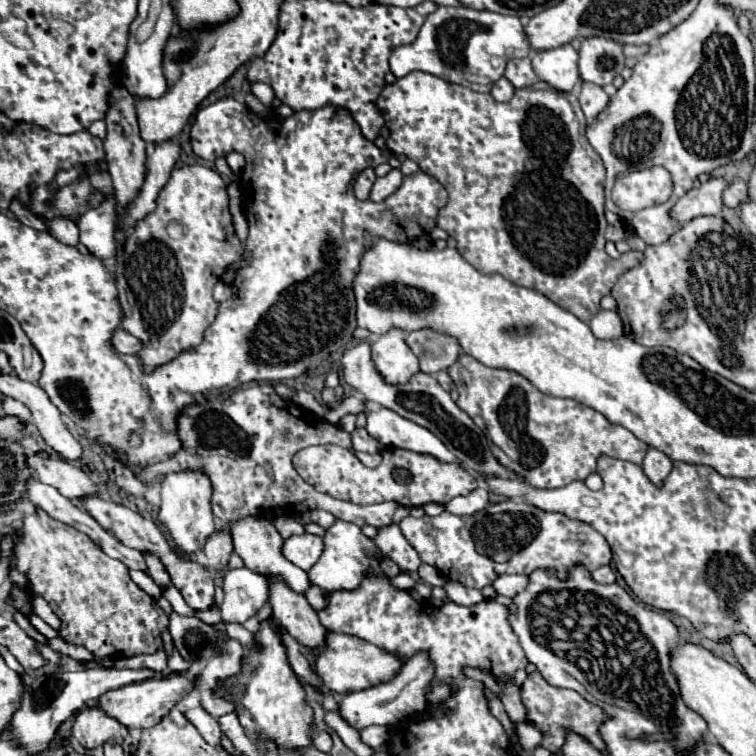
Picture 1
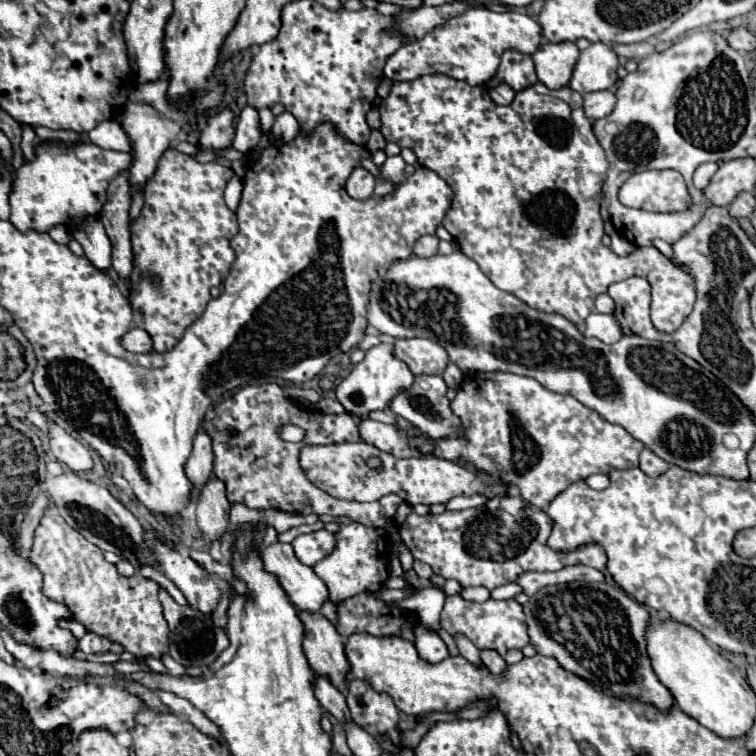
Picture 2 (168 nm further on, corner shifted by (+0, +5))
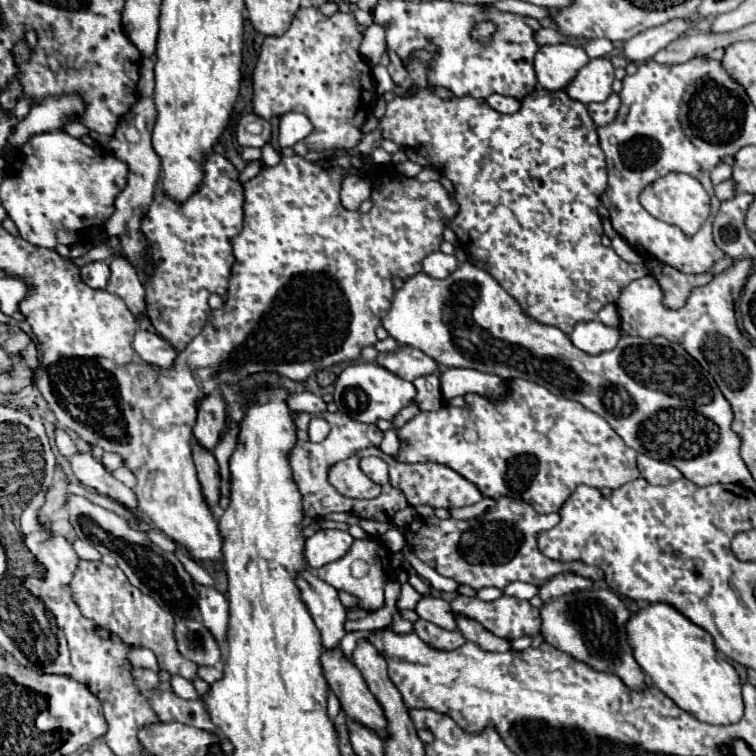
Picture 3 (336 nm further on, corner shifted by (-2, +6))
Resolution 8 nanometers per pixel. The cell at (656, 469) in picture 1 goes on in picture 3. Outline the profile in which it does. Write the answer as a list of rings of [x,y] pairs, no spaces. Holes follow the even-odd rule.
[[[639,454],[637,456],[637,466],[639,466],[639,472],[641,476],[649,482],[649,484],[671,484],[675,480],[681,478],[681,472],[667,464],[667,462],[661,462],[661,460],[655,460],[651,456],[645,456],[645,454]]]

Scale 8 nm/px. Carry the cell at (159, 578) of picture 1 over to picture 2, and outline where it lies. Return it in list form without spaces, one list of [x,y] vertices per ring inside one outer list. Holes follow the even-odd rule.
[[[165,589],[159,591],[159,599],[163,605],[163,615],[169,623],[169,655],[185,667],[191,667],[191,665],[197,665],[203,669],[209,667],[217,659],[217,655],[227,649],[227,633],[221,627],[217,627],[215,623],[211,625],[209,615],[199,613],[191,607],[177,605]]]

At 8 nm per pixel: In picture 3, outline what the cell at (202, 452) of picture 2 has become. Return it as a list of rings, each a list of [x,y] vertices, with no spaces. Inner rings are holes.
[[[211,394],[199,402],[199,414],[197,424],[193,428],[195,440],[201,444],[201,448],[215,448],[219,442],[221,430],[225,426],[225,402],[221,396]]]

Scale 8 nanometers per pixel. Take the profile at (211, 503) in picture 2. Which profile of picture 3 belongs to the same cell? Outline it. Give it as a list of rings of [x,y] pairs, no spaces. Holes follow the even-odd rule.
[[[197,442],[193,444],[193,460],[197,466],[197,478],[199,478],[205,502],[209,504],[209,508],[215,508],[221,498],[221,490],[219,490],[221,478],[217,472],[217,460],[209,450],[203,450]]]

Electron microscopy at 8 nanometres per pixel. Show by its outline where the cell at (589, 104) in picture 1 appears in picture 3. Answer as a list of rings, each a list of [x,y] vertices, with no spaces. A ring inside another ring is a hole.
[[[613,92],[605,102],[593,102],[593,104],[589,104],[587,110],[589,110],[593,122],[597,126],[603,126],[603,124],[613,122],[613,118],[615,118],[615,114],[619,110],[619,104],[621,104],[619,96]]]

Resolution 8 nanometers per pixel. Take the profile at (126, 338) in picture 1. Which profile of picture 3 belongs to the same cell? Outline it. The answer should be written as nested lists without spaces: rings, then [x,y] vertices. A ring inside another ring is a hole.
[[[137,330],[133,340],[135,352],[145,360],[147,364],[155,364],[161,368],[169,368],[177,356],[177,352],[155,332],[149,330]]]

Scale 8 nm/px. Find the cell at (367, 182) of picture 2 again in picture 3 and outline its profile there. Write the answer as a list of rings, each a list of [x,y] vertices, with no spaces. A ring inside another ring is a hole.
[[[355,174],[345,176],[341,186],[341,204],[347,210],[357,210],[361,202],[367,200],[369,196],[371,196],[371,182],[367,178]]]

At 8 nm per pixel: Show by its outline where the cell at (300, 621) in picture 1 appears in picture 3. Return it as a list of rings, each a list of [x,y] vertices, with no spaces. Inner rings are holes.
[[[341,648],[323,650],[323,654],[321,654],[321,666],[323,666],[325,680],[327,680],[329,688],[331,688],[331,692],[339,698],[341,708],[345,710],[347,718],[351,718],[351,720],[355,720],[355,722],[359,722],[359,724],[363,724],[363,726],[367,726],[367,728],[383,734],[385,724],[387,724],[385,718],[383,718],[383,710],[379,706],[379,702],[375,700],[375,696],[369,692],[369,688],[367,688],[367,684],[365,684],[365,680],[361,676],[361,672],[357,670],[357,666],[341,652]]]

